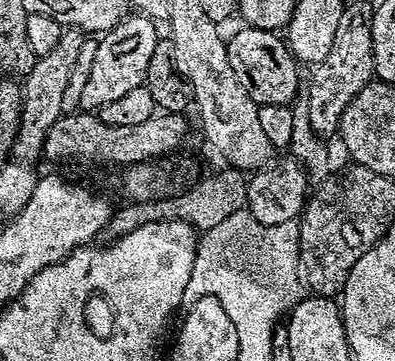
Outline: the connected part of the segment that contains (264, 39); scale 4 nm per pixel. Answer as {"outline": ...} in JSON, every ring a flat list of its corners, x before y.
{"outline":[[242,26,226,41,227,55,240,84,258,106,289,106,298,93,299,64,289,51,287,42,273,30]]}

